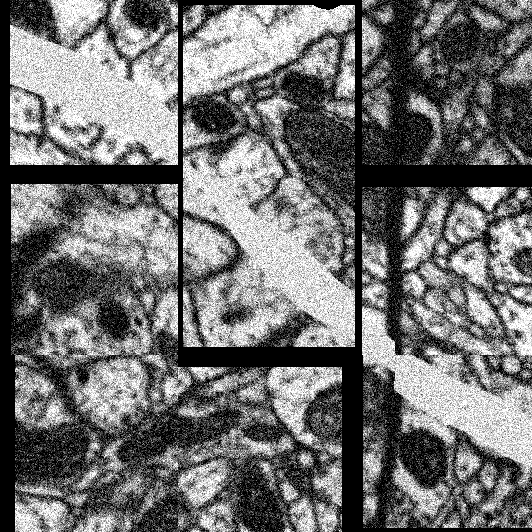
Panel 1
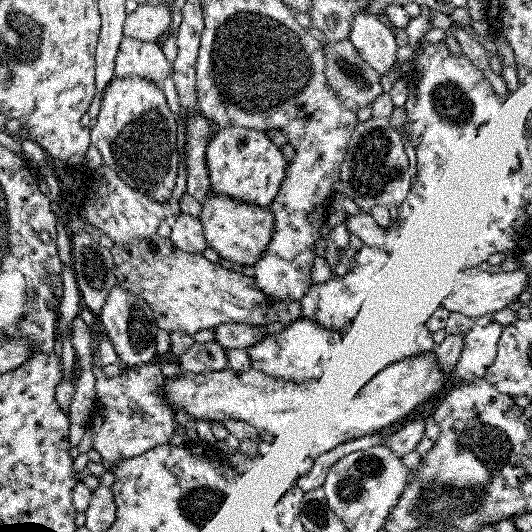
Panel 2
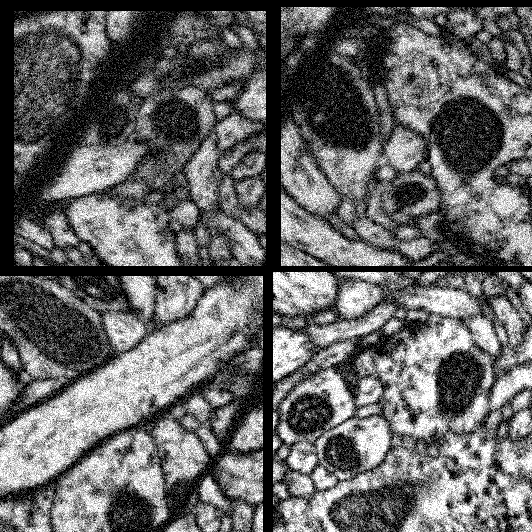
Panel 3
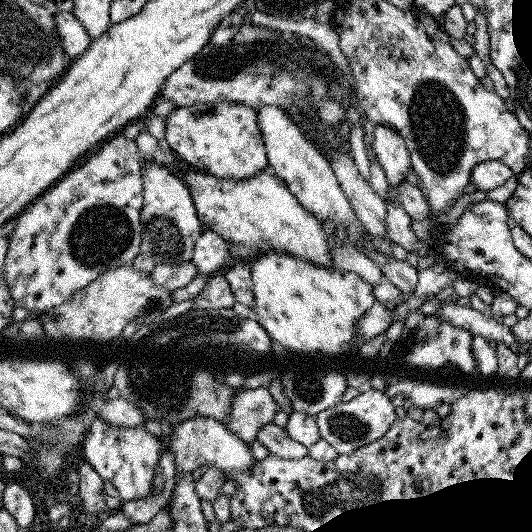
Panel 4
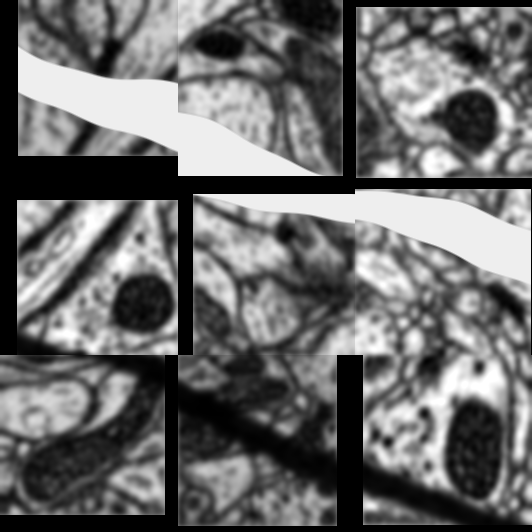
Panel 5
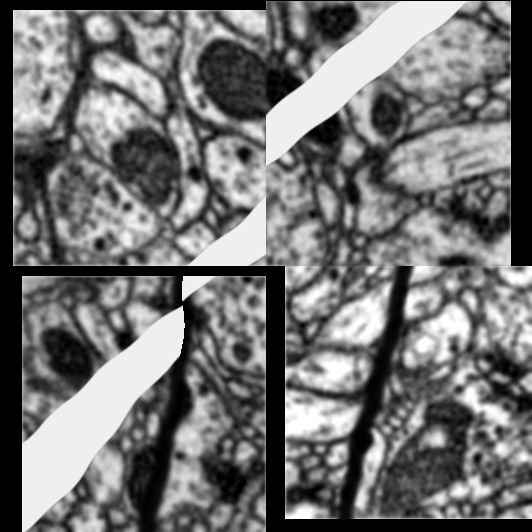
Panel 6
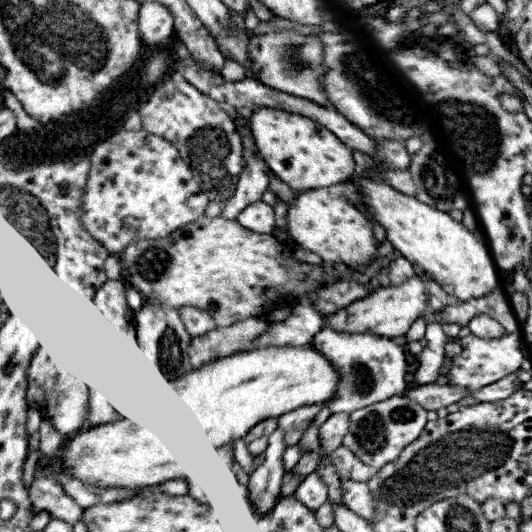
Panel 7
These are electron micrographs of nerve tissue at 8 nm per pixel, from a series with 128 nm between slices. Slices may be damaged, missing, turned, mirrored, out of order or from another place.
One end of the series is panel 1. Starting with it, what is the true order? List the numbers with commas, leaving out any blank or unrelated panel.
1, 5, 4, 3, 7, 6, 2

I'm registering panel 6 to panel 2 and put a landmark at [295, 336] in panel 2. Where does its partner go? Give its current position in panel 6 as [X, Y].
[319, 347]

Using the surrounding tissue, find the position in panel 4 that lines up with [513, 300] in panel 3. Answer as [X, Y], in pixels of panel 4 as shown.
[499, 305]

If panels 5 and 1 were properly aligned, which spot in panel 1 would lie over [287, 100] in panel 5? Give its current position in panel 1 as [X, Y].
[295, 162]

